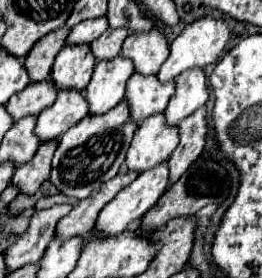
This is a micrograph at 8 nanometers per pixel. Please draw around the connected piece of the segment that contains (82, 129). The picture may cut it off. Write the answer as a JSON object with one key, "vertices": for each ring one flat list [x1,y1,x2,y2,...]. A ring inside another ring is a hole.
{"vertices":[[120,101,120,105,108,113,86,115,62,135,60,145,54,153,50,181,60,189,60,193,74,199,86,199,104,181,112,179,118,173,132,135,138,127,140,125,132,125,132,121,128,121,128,105,124,105,124,101]]}

